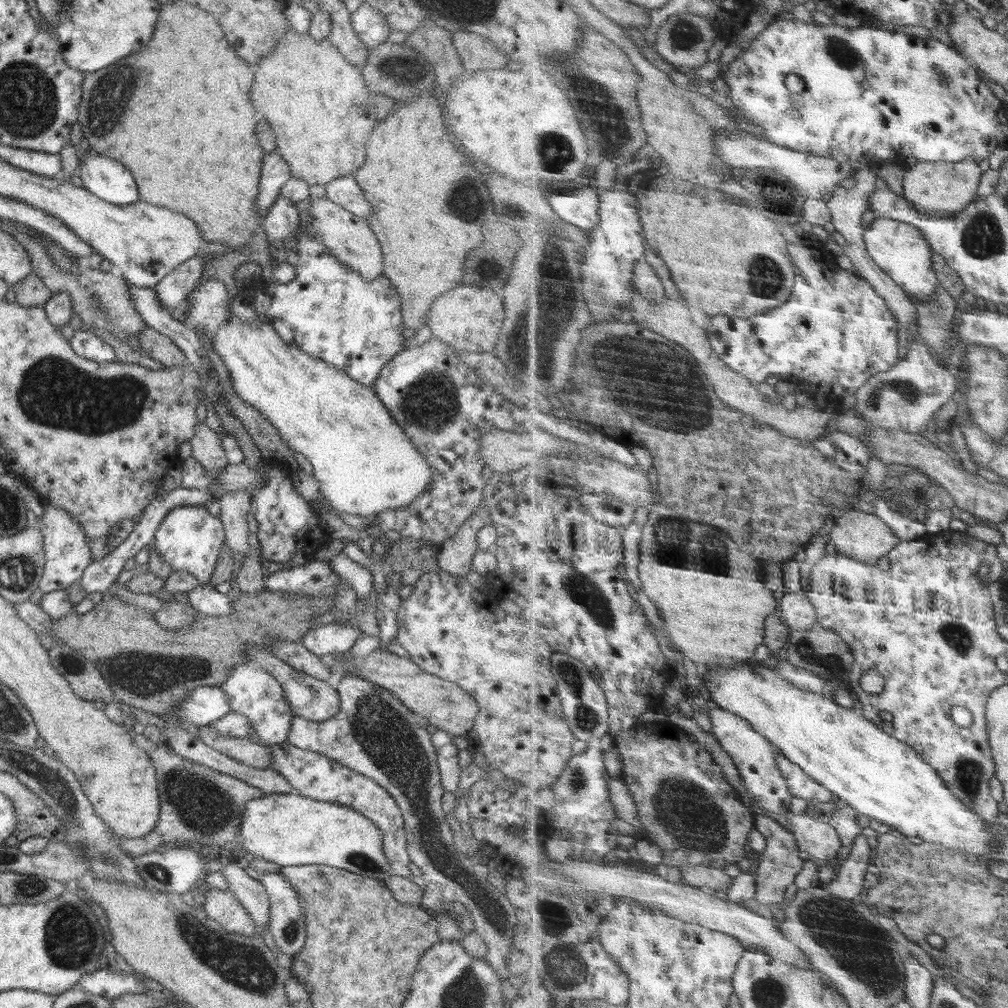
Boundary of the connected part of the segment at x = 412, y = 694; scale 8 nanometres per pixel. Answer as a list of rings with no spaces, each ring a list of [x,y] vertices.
[[[374,650],[368,657],[340,660],[336,655],[322,657],[323,662],[331,669],[344,673],[356,673],[362,679],[368,679],[394,693],[408,709],[426,718],[430,725],[452,736],[467,735],[474,727],[479,713],[478,701],[464,691],[458,684],[442,679],[422,670],[412,660],[401,658],[393,653]]]

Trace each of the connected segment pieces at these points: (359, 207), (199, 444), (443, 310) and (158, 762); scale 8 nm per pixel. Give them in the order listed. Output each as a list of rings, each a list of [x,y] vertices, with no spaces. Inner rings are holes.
[[[352,175],[338,178],[325,186],[326,197],[339,204],[342,208],[366,219],[372,212],[372,203],[366,200],[362,189],[354,181]]]
[[[204,422],[196,424],[194,432],[190,440],[191,456],[216,480],[229,465],[225,450],[222,448],[221,436]]]
[[[458,286],[432,302],[426,325],[432,331],[433,337],[452,348],[477,353],[495,353],[500,328],[504,326],[504,322],[505,308],[502,308],[502,298],[496,292],[476,286]]]
[[[140,734],[133,741],[150,755],[150,759],[156,767],[160,820],[156,822],[154,830],[142,838],[126,838],[126,836],[118,835],[120,847],[134,858],[169,847],[168,842],[172,842],[172,840],[192,842],[188,845],[194,847],[202,844],[220,844],[222,846],[222,844],[234,842],[232,846],[235,847],[246,802],[264,795],[264,792],[234,776],[185,759],[174,753],[167,744],[158,745]],[[162,844],[166,844],[166,846],[162,846]]]

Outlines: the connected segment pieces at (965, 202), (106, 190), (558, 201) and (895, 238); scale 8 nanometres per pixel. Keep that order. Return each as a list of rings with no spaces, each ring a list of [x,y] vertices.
[[[968,158],[964,161],[916,161],[910,164],[905,179],[905,198],[922,213],[935,217],[953,217],[964,211],[978,197],[984,170],[978,161]]]
[[[87,151],[75,176],[79,184],[112,204],[130,204],[140,199],[131,171],[124,164],[100,153]]]
[[[576,188],[576,192],[550,192],[548,198],[561,218],[583,230],[590,232],[602,221],[601,195],[597,188]]]
[[[880,217],[876,218],[865,234],[867,248],[876,261],[894,280],[906,289],[914,302],[934,301],[934,293],[940,287],[938,274],[932,260],[933,248],[926,240],[925,233],[914,224],[901,220]]]

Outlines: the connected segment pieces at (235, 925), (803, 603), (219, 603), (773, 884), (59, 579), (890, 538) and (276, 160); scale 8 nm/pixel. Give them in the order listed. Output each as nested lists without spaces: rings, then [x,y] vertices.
[[[210,889],[202,908],[212,920],[215,920],[225,931],[242,936],[252,937],[256,924],[243,904],[236,898],[234,891]]]
[[[787,592],[781,603],[785,623],[792,630],[811,630],[819,623],[819,615],[813,603],[807,598],[808,592]]]
[[[199,585],[188,593],[191,608],[198,614],[214,617],[232,617],[235,610],[233,600],[209,585]]]
[[[759,815],[756,826],[763,833],[767,841],[767,848],[763,851],[762,861],[754,867],[756,874],[756,896],[754,899],[764,904],[782,904],[782,901],[786,899],[788,887],[796,882],[797,877],[804,870],[807,860],[800,858],[803,850],[798,837],[776,819]]]
[[[46,504],[44,507],[44,513],[38,520],[38,532],[42,534],[46,560],[38,589],[43,593],[65,591],[68,586],[79,582],[82,578],[84,569],[92,562],[92,552],[88,548],[84,530],[78,526],[78,522],[75,522],[68,512],[63,512],[52,504]]]
[[[850,509],[848,513],[838,518],[837,524],[832,527],[830,534],[838,553],[843,553],[862,560],[871,565],[877,565],[878,560],[889,556],[891,552],[902,544],[902,537],[894,532],[894,529],[882,517],[876,513],[868,514],[860,509]]]
[[[274,151],[264,155],[258,198],[256,198],[256,207],[260,216],[265,216],[276,198],[281,195],[285,183],[292,178],[290,166],[280,153]]]

